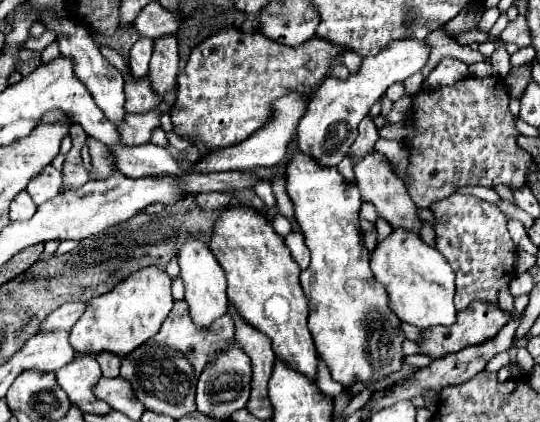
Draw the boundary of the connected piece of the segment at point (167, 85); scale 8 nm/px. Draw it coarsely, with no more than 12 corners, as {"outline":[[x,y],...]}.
{"outline":[[176,35],[156,39],[148,79],[164,99],[176,87]]}

